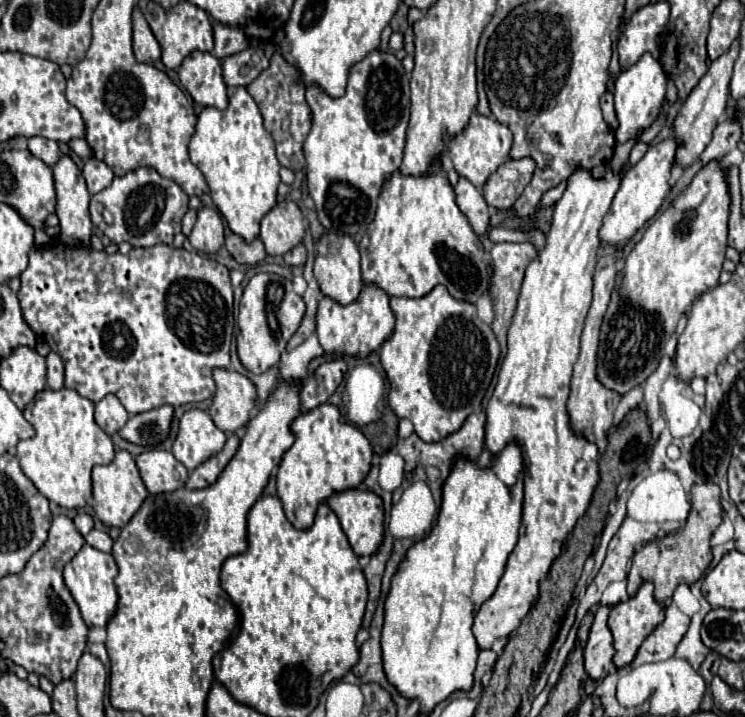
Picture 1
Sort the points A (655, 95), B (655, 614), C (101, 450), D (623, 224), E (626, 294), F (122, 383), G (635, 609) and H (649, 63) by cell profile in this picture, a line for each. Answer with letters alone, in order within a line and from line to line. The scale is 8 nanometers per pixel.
A H
B G
C
D
E
F

